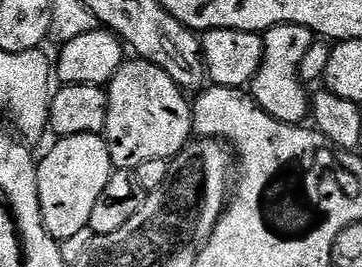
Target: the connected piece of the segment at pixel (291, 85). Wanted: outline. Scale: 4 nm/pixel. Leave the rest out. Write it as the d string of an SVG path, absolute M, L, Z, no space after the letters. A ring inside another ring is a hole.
M291 22L283 26L272 27L268 34L269 36L262 39L262 43L264 44L264 59L270 60L274 57L276 65L290 70L290 79L283 86L265 86L262 81L265 80L266 73L270 70L270 62L264 60L256 72L254 81L248 87L249 93L252 95L254 101L257 102L258 107L264 112L268 112L268 116L272 116L276 121L291 124L305 123L310 114L310 98L308 97L307 87L300 80L298 73L300 72L300 60L304 60L304 52L308 52L308 48L316 41L316 35L314 31L303 26L297 26Z

